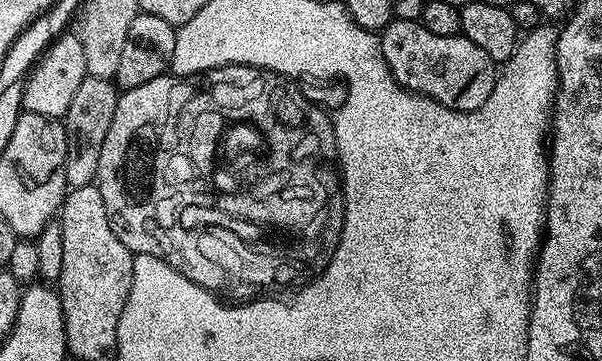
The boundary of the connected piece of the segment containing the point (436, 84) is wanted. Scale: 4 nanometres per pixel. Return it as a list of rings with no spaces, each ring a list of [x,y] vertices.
[[[396,19],[380,30],[379,36],[385,65],[405,89],[422,93],[459,111],[475,111],[487,103],[487,95],[491,95],[497,82],[499,65],[491,59],[491,55],[487,55],[487,51],[475,47],[471,39],[460,35],[431,35],[420,20]]]

